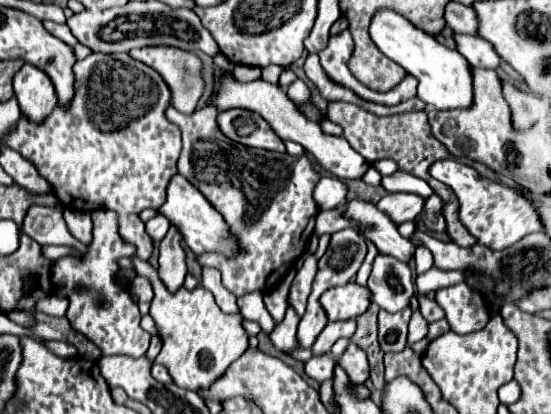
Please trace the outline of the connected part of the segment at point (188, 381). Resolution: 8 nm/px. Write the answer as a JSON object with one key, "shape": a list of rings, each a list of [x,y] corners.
{"shape":[[[133,259],[133,263],[135,271],[147,277],[155,291],[149,313],[155,319],[159,327],[159,337],[163,341],[163,349],[155,361],[167,367],[173,383],[181,389],[203,391],[205,387],[211,387],[225,373],[229,363],[233,363],[237,355],[247,351],[249,337],[241,325],[243,317],[221,313],[213,295],[201,285],[195,291],[187,291],[185,287],[181,287],[175,295],[171,295],[157,277],[157,271],[147,261]]]}

